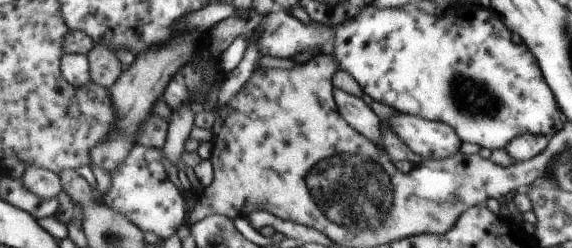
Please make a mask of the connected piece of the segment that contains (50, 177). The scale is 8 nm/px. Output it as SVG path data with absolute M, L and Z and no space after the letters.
M36 164L25 169L22 180L33 193L44 200L54 198L64 190L63 181L58 173Z

